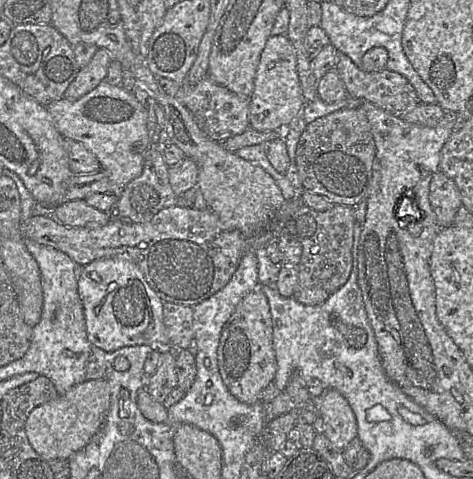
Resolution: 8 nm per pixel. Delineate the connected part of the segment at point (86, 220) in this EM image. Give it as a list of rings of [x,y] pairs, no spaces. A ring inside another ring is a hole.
[[[84,199],[57,205],[50,215],[67,227],[103,226],[110,221],[108,212],[88,205]]]

